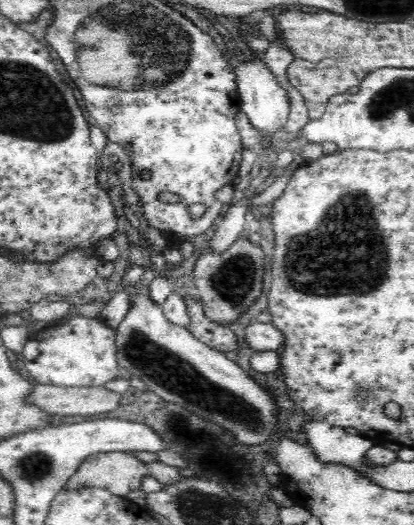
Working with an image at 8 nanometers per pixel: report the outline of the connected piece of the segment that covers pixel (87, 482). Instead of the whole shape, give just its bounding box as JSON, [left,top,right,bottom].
[66,452,150,496]

